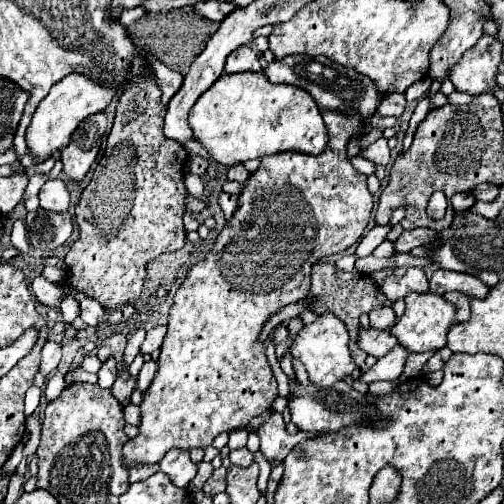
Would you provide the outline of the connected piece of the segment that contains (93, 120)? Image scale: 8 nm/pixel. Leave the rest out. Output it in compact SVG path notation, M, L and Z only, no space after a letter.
M103 111L89 115L85 121L81 121L81 125L73 133L69 145L61 151L63 171L71 179L81 181L87 175L91 163L95 161L95 157L99 153L105 129L107 129L107 115Z

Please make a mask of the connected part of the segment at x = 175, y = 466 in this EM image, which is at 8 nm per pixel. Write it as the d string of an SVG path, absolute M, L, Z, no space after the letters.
M173 447L161 459L159 465L161 465L161 471L169 475L169 479L175 486L183 489L186 493L188 492L189 483L195 477L195 473L197 473L197 465L191 461L189 451Z

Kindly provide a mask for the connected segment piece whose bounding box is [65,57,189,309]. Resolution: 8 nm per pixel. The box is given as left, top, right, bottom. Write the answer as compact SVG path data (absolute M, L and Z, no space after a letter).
M137 57L137 61L133 61L131 77L119 95L117 115L107 139L103 159L97 161L91 181L83 189L81 199L75 207L79 239L71 245L69 253L65 255L67 283L75 291L85 291L87 297L97 299L105 309L121 309L127 303L139 299L143 291L147 261L157 259L163 253L179 251L185 245L183 213L185 213L187 189L183 183L183 173L189 153L181 143L165 137L163 133L165 113L167 107L161 103L161 89L145 57Z

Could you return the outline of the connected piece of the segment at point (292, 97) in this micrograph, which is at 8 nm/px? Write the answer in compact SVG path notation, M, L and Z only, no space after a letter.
M263 71L259 73L237 73L227 75L223 73L193 105L189 113L189 125L193 129L193 137L203 143L203 147L211 153L211 157L227 167L243 163L247 159L263 159L277 153L305 153L305 155L321 155L329 143L329 133L321 135L321 109L309 97L305 89L297 89L295 85L273 85L265 77Z

